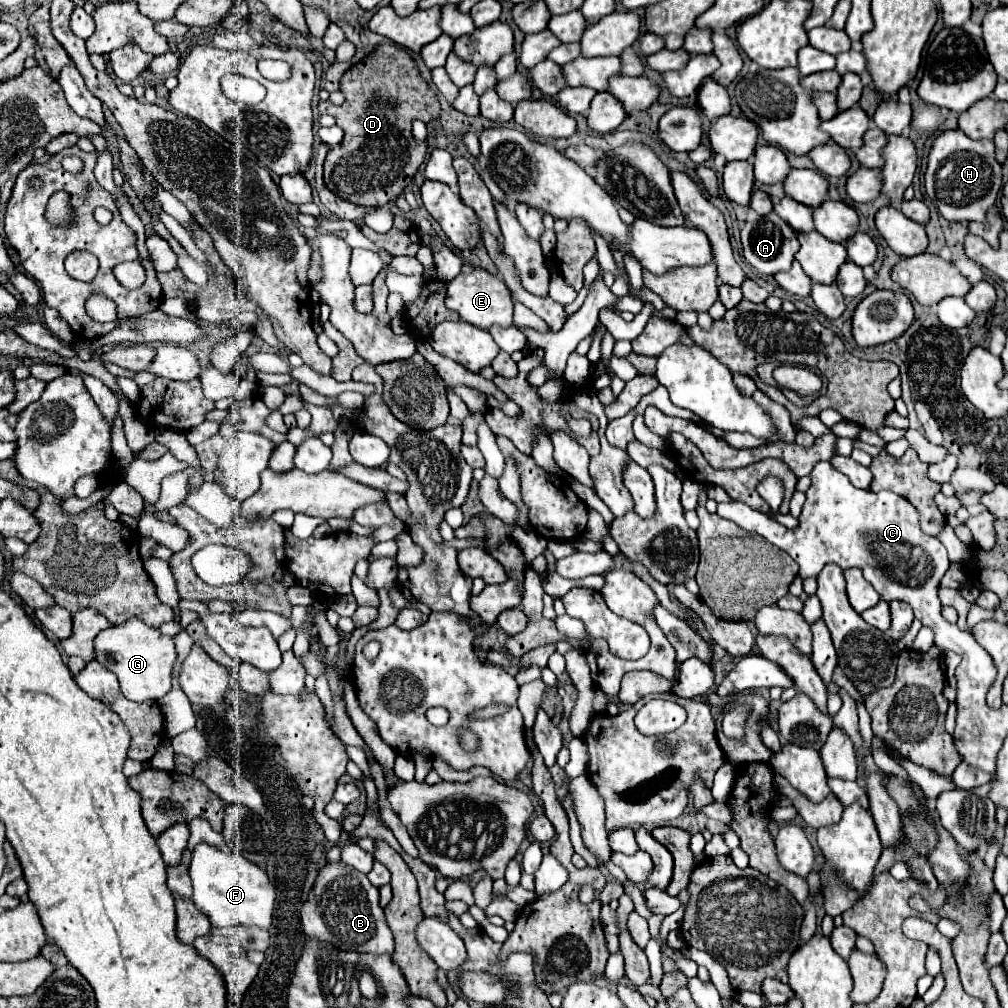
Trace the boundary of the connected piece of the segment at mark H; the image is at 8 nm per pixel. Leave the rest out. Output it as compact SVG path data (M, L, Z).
M960 129L942 131L928 153L928 169L924 173L924 187L940 215L948 221L984 221L988 207L992 207L1002 189L1002 167L994 159L994 143L988 139L970 139Z

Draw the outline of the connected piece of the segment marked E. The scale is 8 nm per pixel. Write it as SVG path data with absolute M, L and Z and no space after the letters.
M474 269L472 273L460 273L456 279L448 283L448 293L446 293L446 305L460 315L462 321L472 323L482 329L490 329L490 325L498 323L500 327L510 327L512 325L512 297L508 287L490 275L484 269Z

